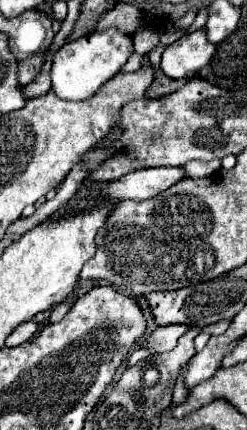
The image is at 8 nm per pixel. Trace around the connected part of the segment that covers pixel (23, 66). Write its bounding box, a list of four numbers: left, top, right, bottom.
[16,55,44,85]

